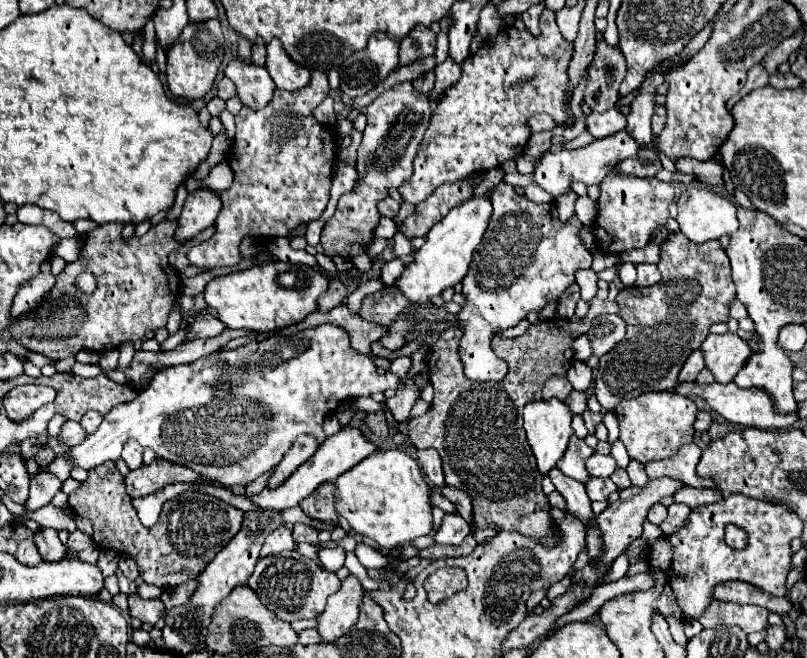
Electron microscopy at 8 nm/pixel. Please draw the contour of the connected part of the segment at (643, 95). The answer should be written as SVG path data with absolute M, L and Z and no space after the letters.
M660 66L656 68L658 72L648 78L640 90L640 96L630 104L630 114L628 114L628 126L626 126L626 132L640 144L640 146L650 146L652 140L654 140L654 134L652 134L652 128L650 128L650 118L652 118L652 112L654 112L654 94L656 94L656 88L664 82L662 76L666 70L662 70Z

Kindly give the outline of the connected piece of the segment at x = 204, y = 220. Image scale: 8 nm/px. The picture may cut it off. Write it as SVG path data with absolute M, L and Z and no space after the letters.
M212 190L190 192L184 202L182 214L178 218L178 228L174 232L174 240L178 240L180 244L194 240L200 232L214 226L214 220L218 216L220 208L222 208L222 202L218 200L218 196Z

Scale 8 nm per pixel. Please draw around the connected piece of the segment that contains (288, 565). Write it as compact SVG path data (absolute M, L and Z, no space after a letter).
M286 550L260 558L254 574L248 580L248 586L258 594L264 606L276 612L278 618L286 622L294 620L316 620L326 608L326 598L340 588L336 574L320 568L314 560L302 556L296 550Z

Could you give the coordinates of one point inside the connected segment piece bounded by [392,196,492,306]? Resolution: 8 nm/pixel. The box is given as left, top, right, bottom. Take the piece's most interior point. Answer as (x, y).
(443, 261)

